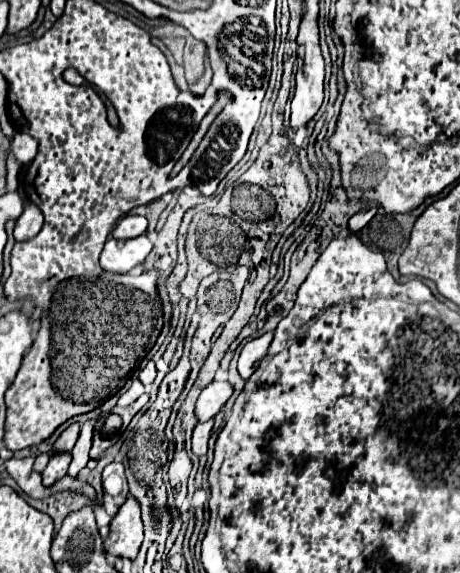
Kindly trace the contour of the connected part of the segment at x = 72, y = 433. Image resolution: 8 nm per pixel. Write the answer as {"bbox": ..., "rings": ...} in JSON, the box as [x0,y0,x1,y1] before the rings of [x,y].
{"bbox":[53,425,79,453],"rings":[[[69,425],[69,427],[61,433],[61,437],[55,441],[53,449],[59,449],[59,451],[67,451],[67,453],[71,453],[71,449],[73,449],[77,437],[79,437],[79,425]]]}

